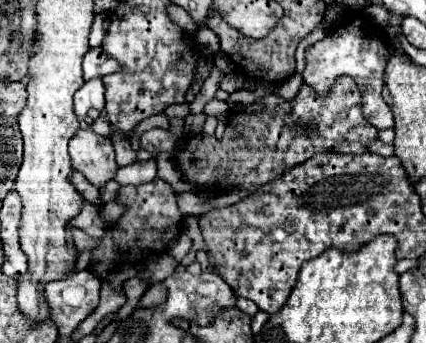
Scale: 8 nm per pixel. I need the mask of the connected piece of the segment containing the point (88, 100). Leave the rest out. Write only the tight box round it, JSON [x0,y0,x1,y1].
[75,77,105,121]

